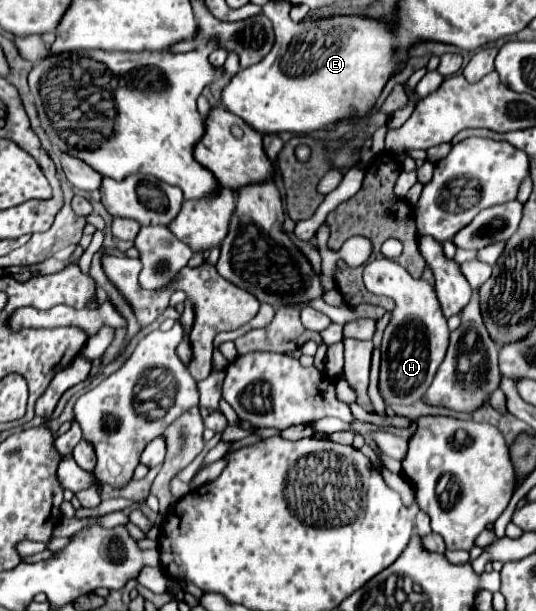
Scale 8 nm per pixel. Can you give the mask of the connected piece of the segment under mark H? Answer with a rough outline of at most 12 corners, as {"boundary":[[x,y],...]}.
{"boundary":[[390,259],[364,285],[396,301],[382,339],[380,395],[424,399],[448,325],[424,279]]}

